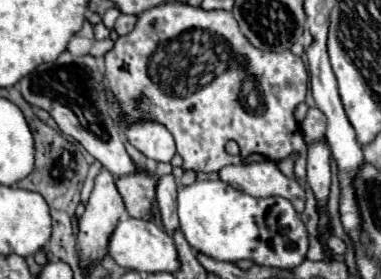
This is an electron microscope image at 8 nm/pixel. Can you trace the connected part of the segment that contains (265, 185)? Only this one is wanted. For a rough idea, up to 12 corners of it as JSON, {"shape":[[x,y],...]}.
{"shape":[[267,159],[225,165],[219,179],[253,197],[305,207],[299,181]]}

